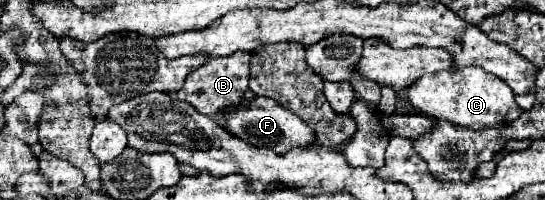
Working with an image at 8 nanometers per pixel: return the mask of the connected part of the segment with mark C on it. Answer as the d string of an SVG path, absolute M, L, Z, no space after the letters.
M468 66L464 70L450 70L440 74L426 74L414 86L408 88L408 98L412 106L436 120L448 120L472 130L482 130L486 126L508 126L514 122L522 110L514 100L514 92L506 82L486 74L482 68Z

